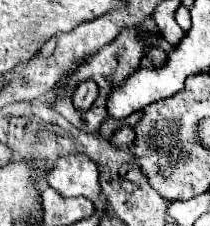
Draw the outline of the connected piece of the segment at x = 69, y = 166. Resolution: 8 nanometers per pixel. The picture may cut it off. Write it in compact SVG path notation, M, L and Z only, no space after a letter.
M85 153L57 157L53 169L47 173L47 183L65 197L91 195L91 199L95 199L95 207L103 207L103 203L107 203L101 197L99 165Z

